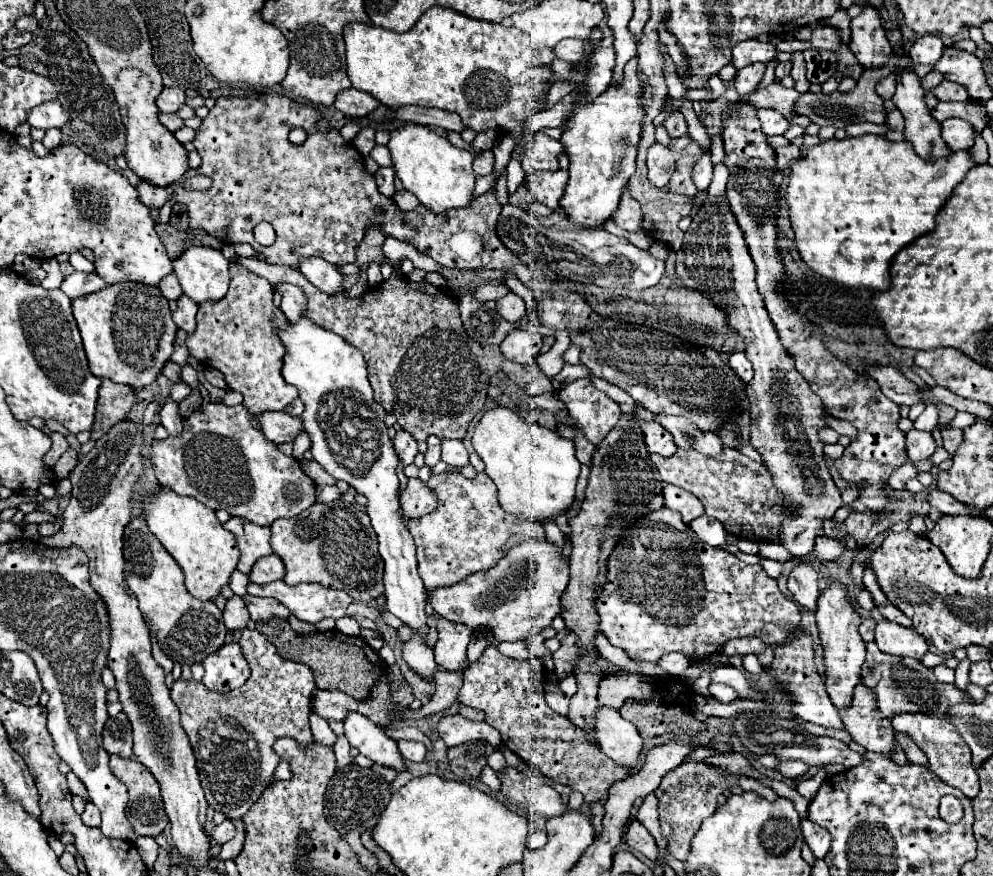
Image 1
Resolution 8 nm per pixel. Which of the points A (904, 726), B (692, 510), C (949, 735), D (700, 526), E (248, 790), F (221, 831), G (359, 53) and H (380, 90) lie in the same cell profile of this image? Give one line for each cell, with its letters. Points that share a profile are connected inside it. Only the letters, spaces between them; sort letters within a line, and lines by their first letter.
A C
B
D
E
F
G H

